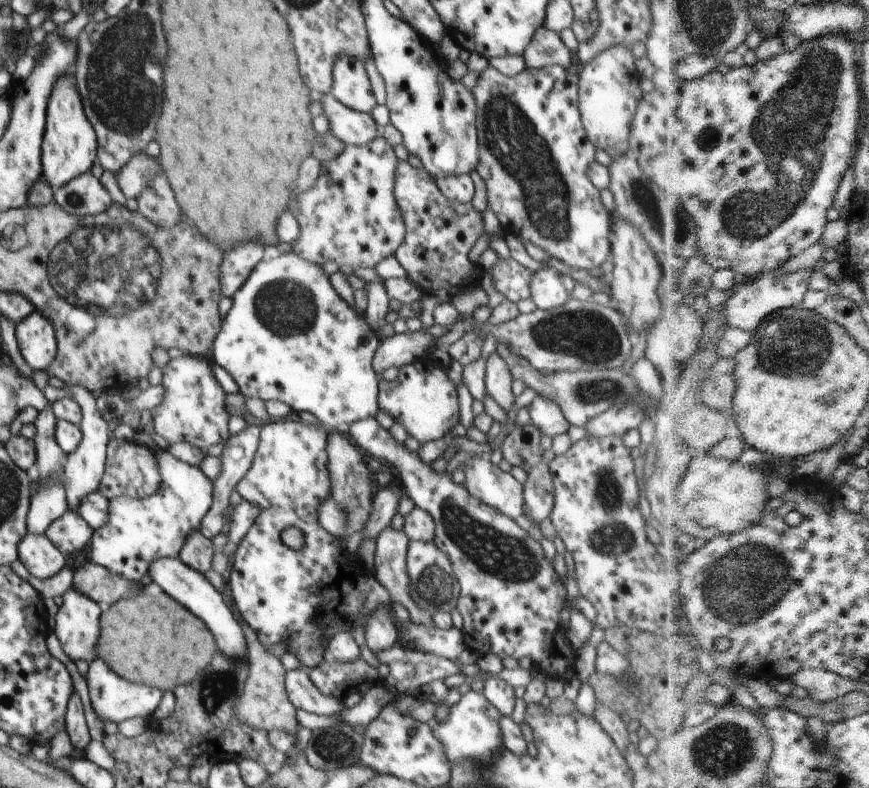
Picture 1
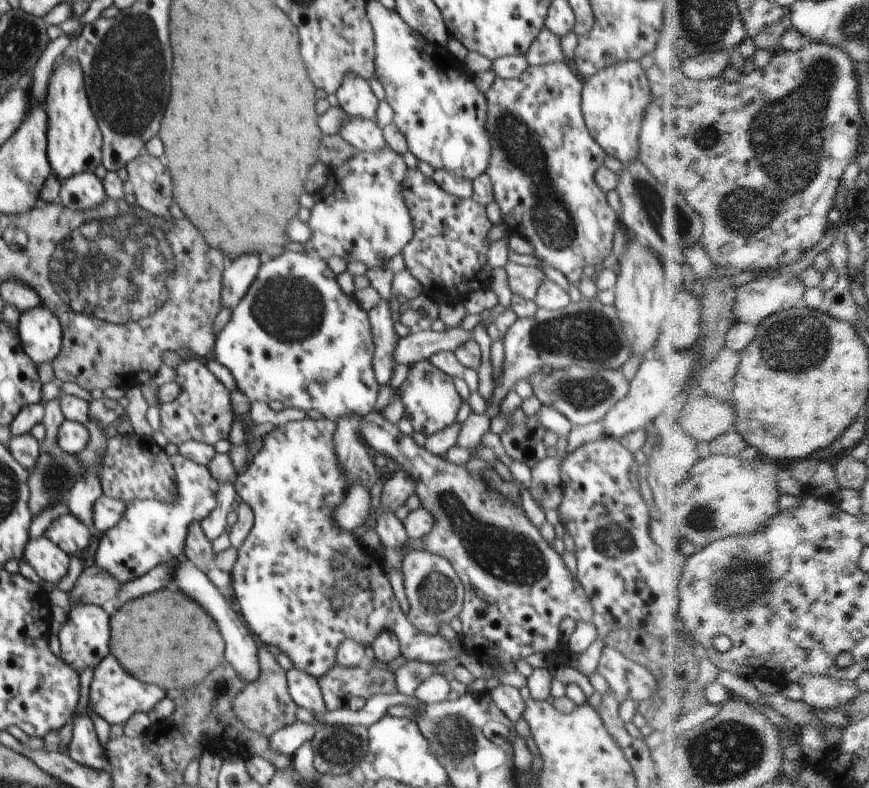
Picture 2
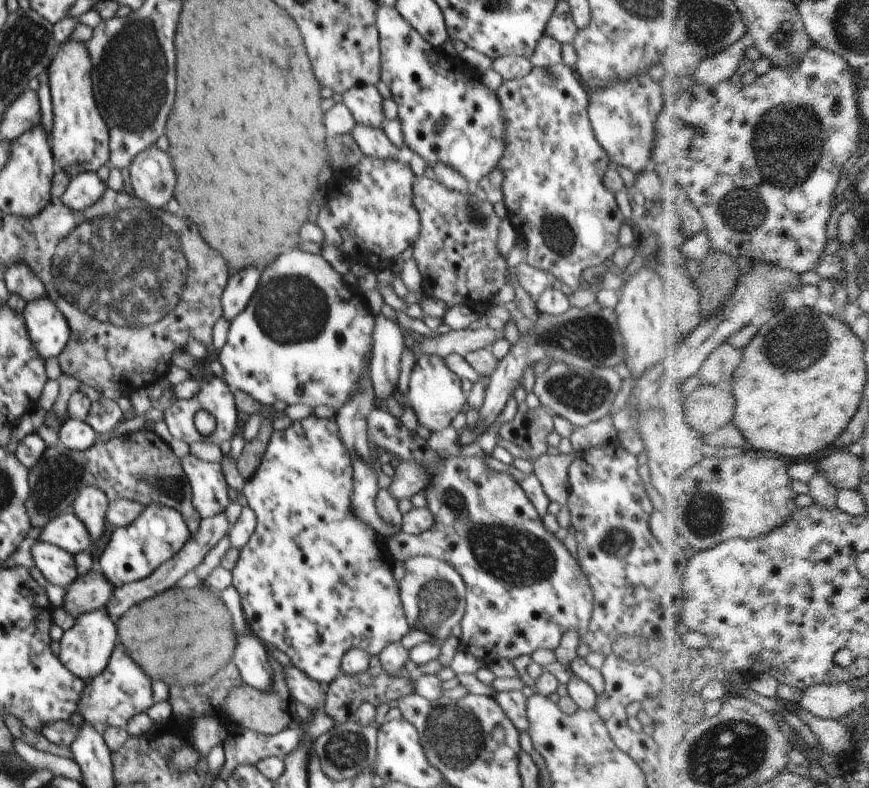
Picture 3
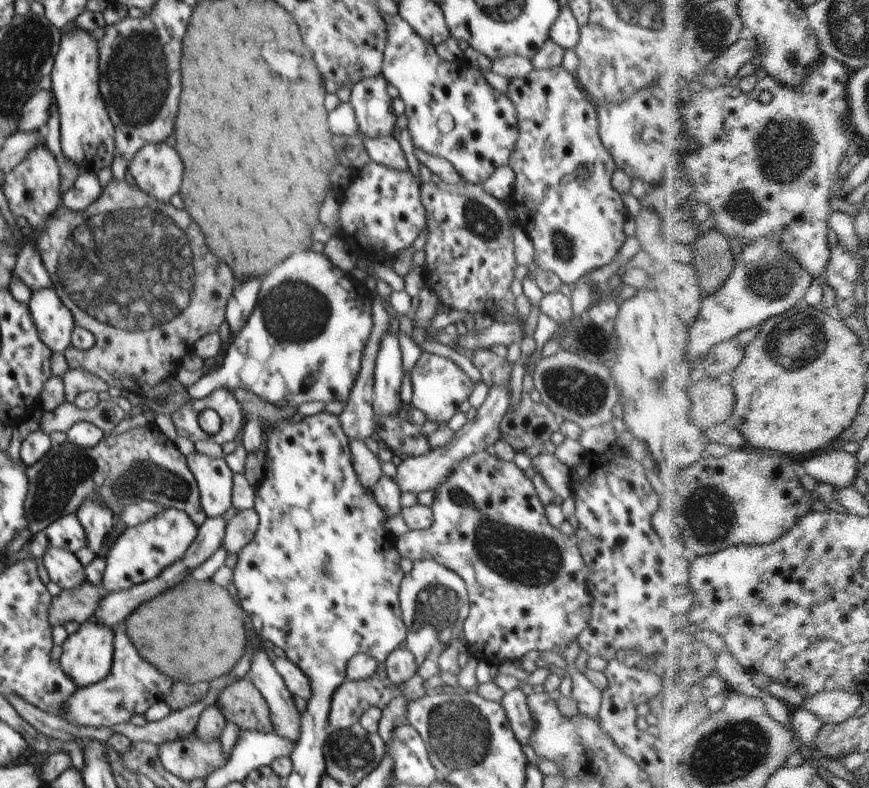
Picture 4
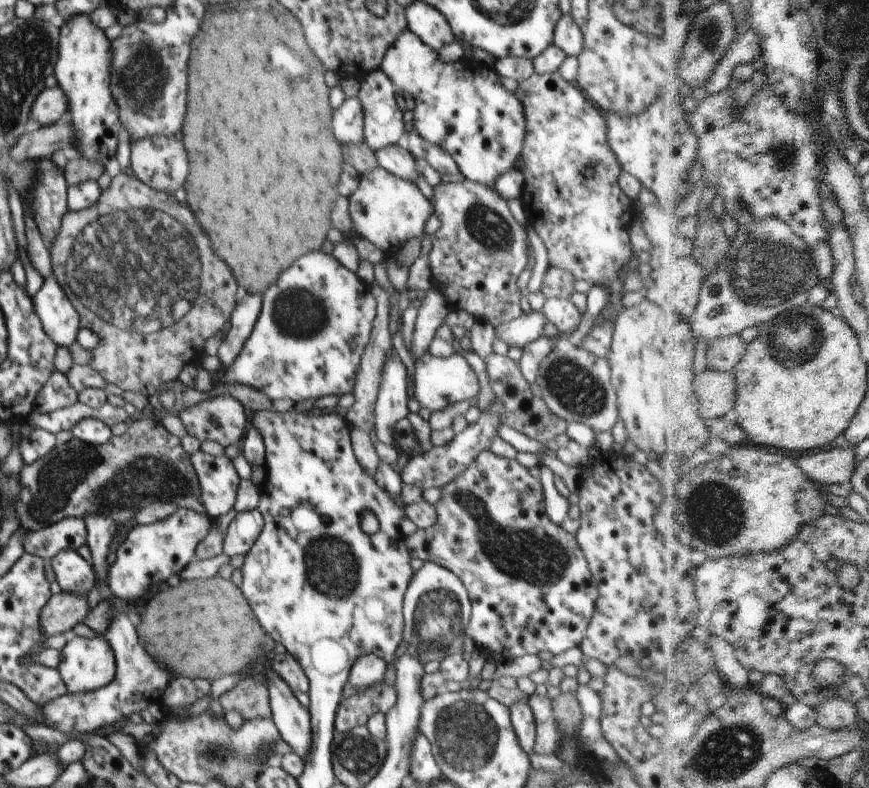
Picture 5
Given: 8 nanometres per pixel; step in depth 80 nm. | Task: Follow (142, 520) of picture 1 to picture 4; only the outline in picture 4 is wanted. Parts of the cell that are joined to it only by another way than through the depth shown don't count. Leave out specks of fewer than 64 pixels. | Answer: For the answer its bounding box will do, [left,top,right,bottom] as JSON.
[103,451,234,593]

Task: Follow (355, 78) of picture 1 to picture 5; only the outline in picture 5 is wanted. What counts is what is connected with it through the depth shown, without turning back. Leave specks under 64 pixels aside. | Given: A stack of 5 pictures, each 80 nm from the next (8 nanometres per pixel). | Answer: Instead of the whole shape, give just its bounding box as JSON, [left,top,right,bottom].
[357,67,405,151]

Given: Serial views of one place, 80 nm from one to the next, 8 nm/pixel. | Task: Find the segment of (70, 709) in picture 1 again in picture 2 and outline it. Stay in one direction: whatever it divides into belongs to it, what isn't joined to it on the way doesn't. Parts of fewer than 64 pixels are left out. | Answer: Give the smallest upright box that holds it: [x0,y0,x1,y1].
[66,712,109,770]

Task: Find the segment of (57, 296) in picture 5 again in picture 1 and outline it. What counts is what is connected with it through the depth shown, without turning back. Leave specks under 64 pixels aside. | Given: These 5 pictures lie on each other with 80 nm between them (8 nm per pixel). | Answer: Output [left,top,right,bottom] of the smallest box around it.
[16,312,57,371]

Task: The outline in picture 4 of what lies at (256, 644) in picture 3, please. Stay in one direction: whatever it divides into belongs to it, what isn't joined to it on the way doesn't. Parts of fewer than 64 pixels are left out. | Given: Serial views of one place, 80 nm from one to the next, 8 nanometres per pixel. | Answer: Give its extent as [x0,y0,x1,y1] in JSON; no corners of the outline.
[246,650,301,744]

